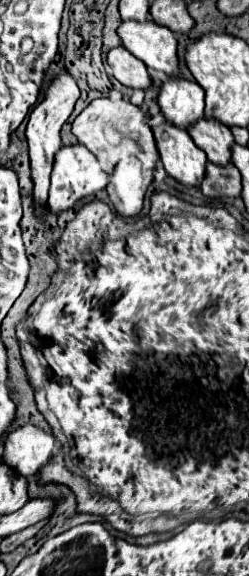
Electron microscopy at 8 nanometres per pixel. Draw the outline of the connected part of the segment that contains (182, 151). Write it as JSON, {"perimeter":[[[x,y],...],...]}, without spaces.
{"perimeter":[[[164,121],[154,129],[154,135],[160,159],[168,175],[184,185],[198,185],[204,177],[206,155],[194,145],[190,133]]]}

